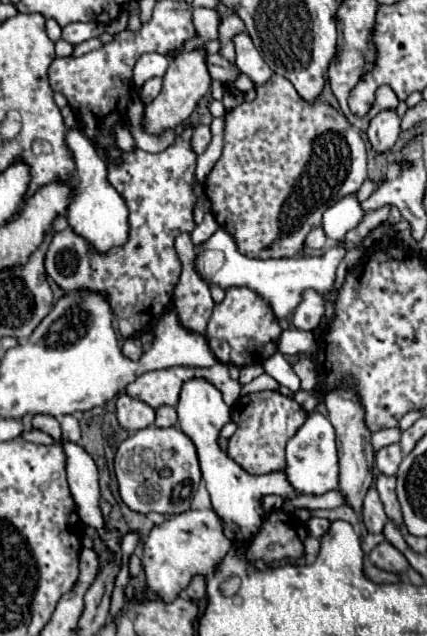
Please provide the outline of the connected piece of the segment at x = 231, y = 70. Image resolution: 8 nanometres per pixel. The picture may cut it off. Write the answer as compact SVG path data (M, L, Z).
M219 53L207 55L207 71L209 71L211 79L217 79L221 83L233 81L239 75L239 69L235 65L231 65L227 59L223 59Z

